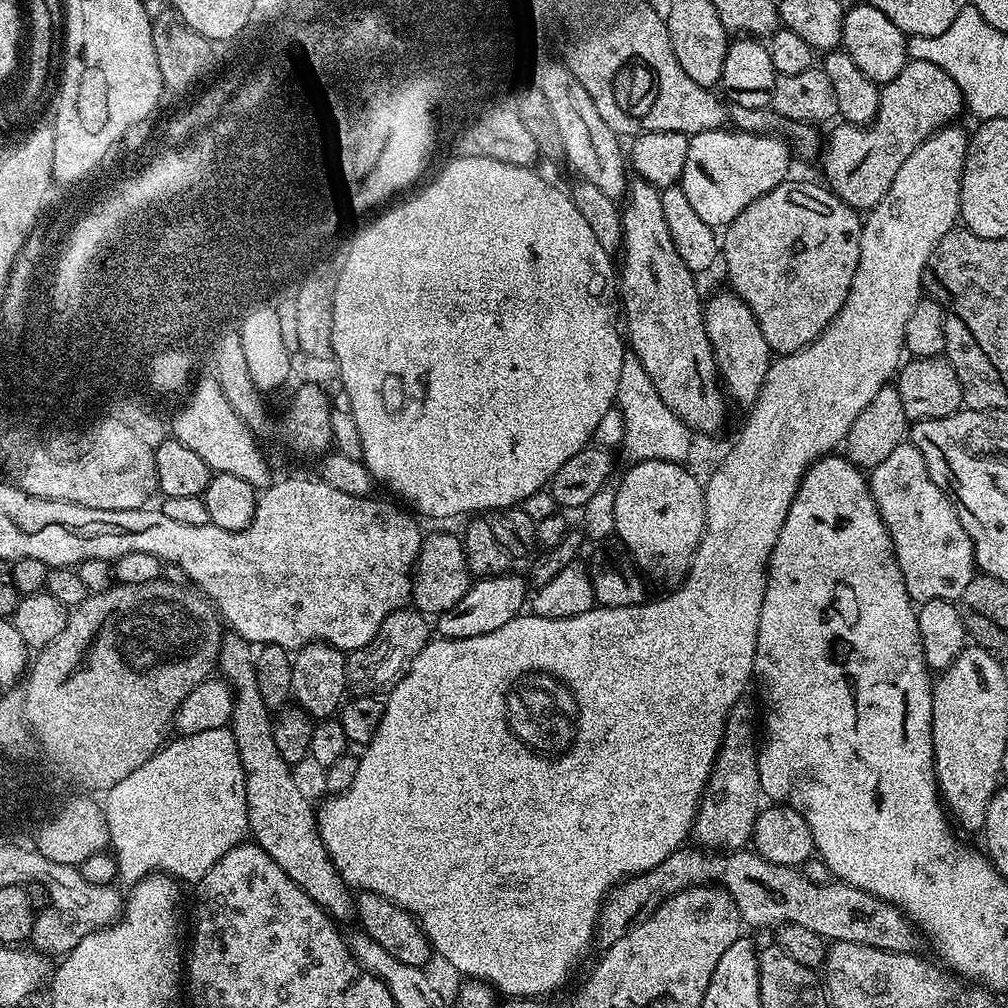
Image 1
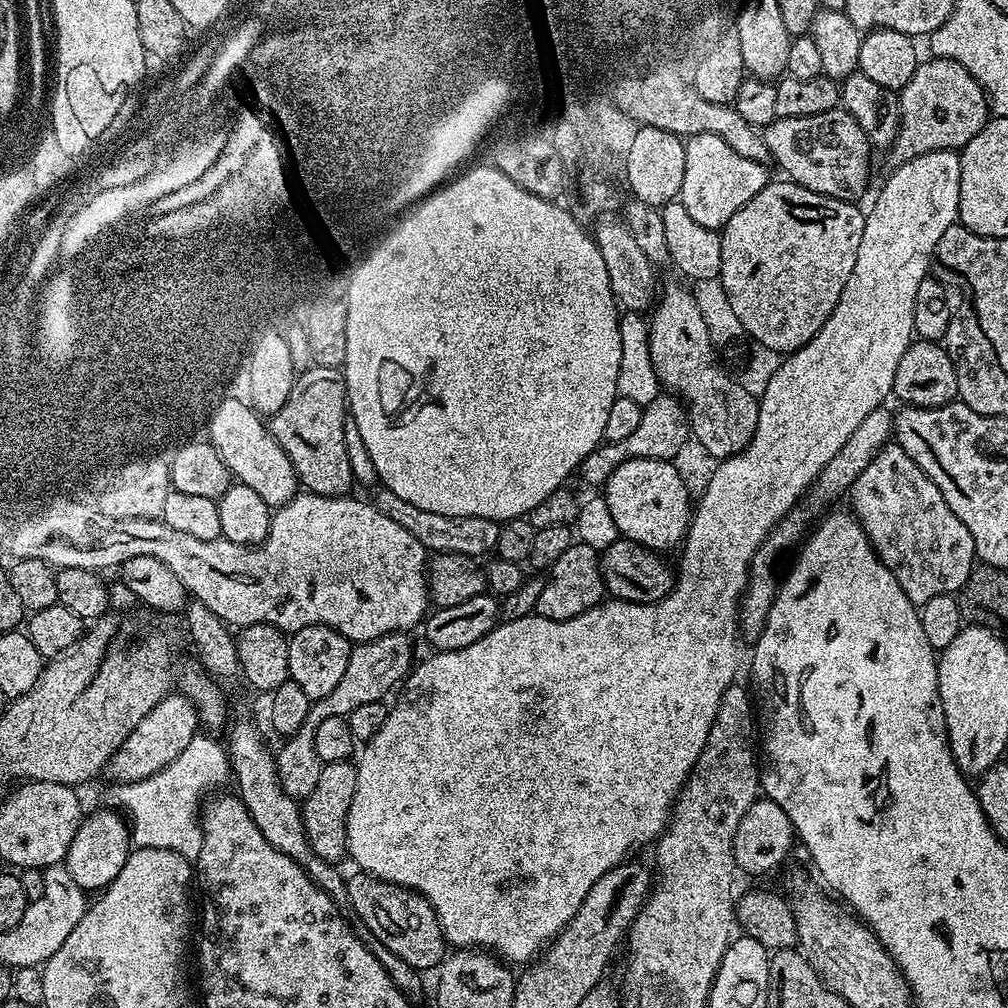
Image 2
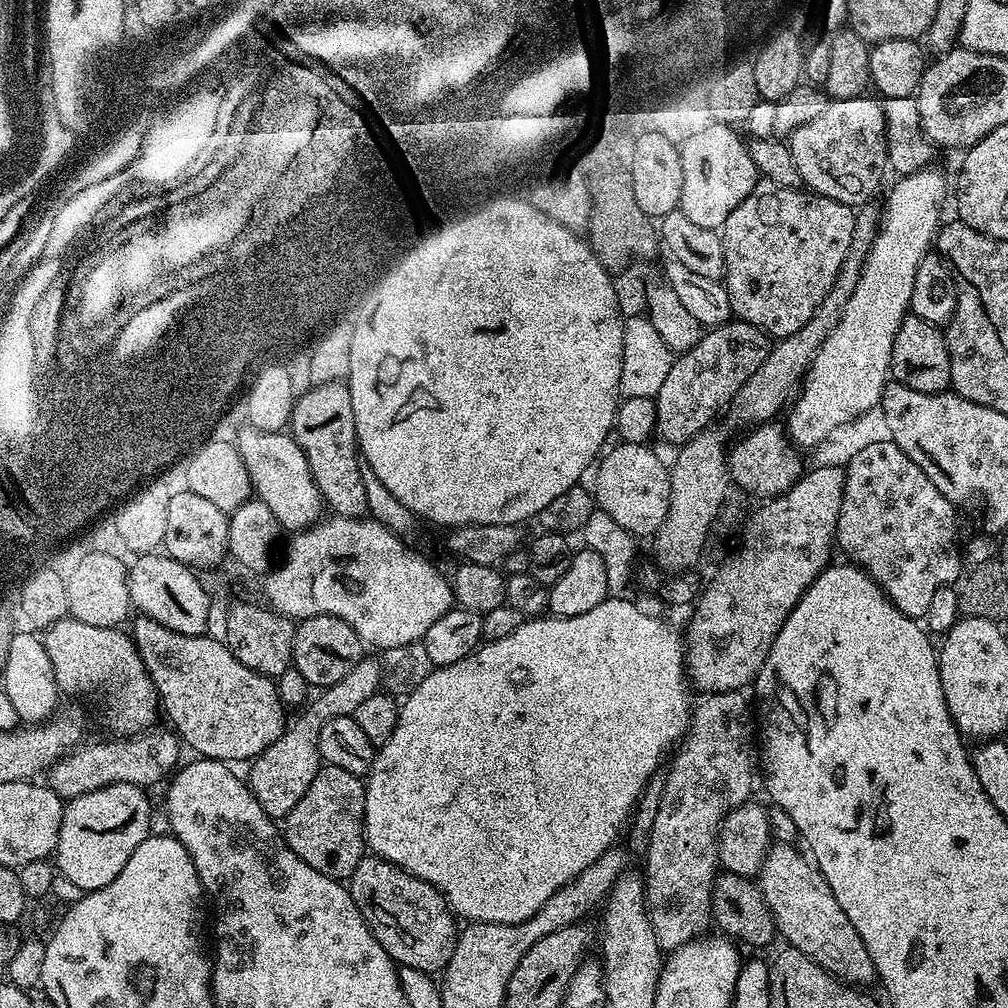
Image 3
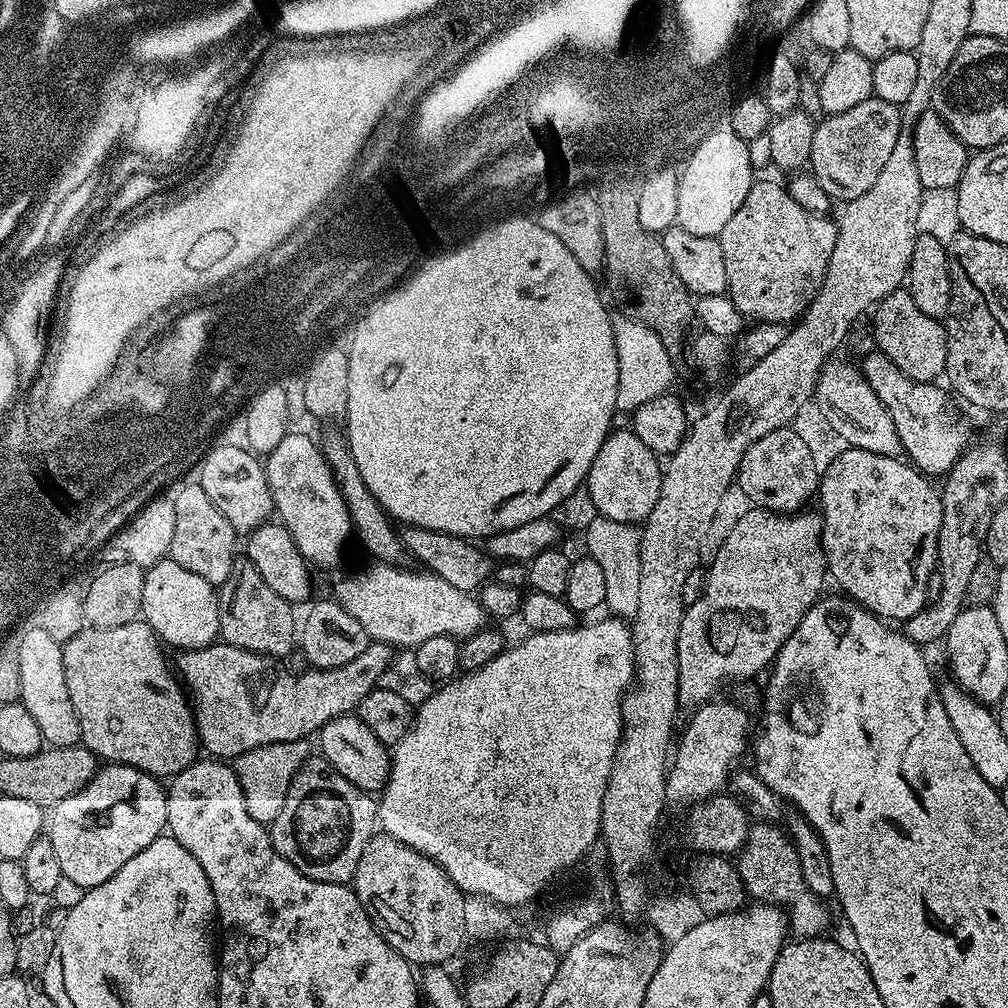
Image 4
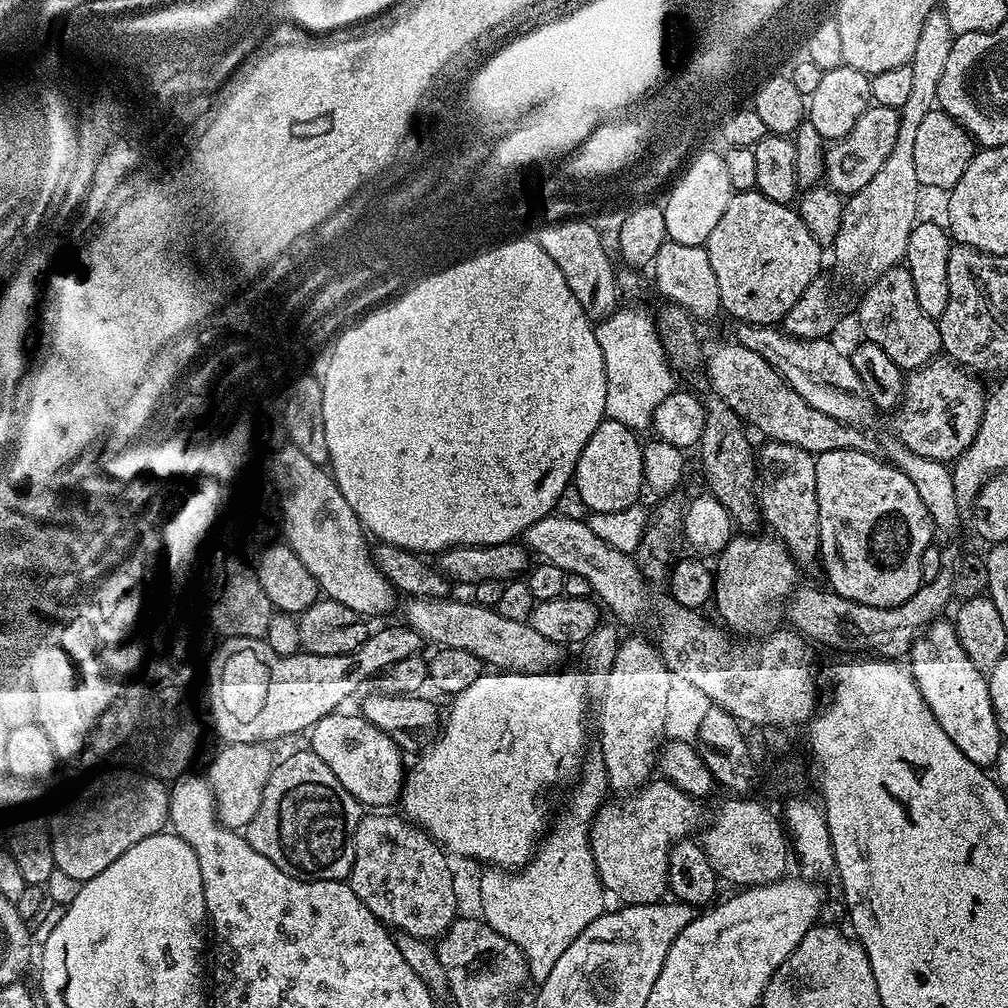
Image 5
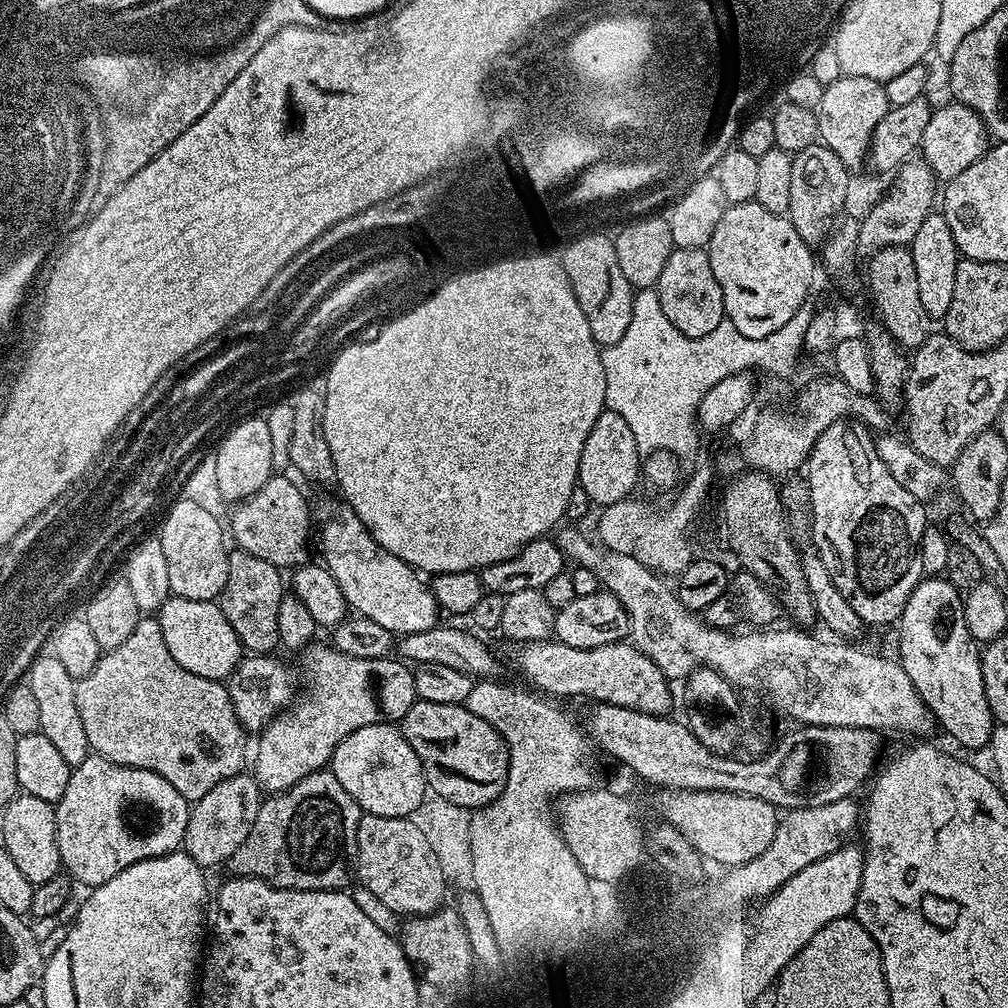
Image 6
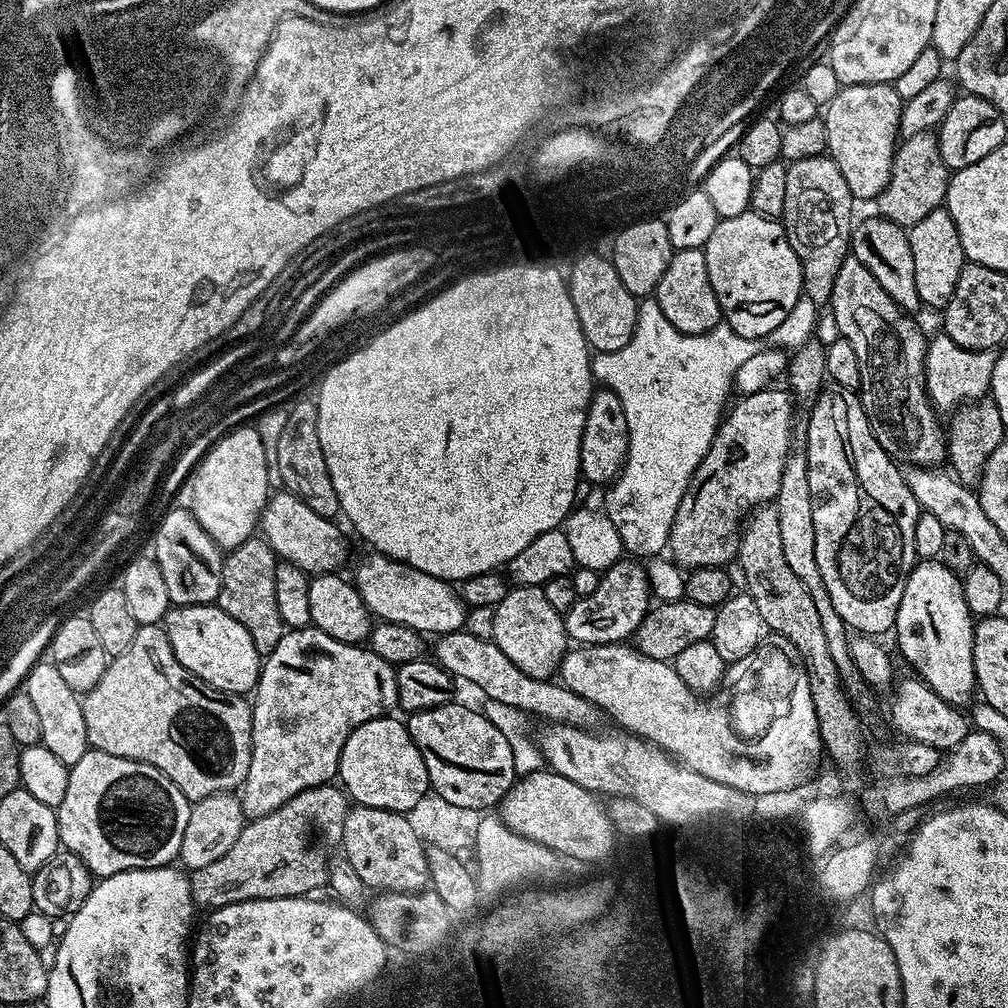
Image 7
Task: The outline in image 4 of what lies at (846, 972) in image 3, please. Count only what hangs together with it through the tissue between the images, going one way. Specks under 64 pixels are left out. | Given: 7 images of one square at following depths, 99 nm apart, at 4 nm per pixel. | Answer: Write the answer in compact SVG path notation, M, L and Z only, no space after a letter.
M756 822L749 827L748 843L734 860L744 891L753 901L775 904L783 909L793 937L819 937L828 924L828 908L808 889L808 880L800 869L800 856L795 846L784 837L783 830L776 827L780 826L772 822Z

